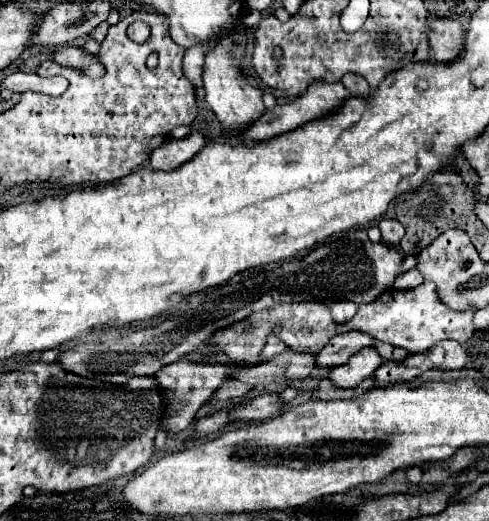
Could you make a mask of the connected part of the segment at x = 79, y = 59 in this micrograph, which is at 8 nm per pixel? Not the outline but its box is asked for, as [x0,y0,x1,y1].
[51,46,105,78]

